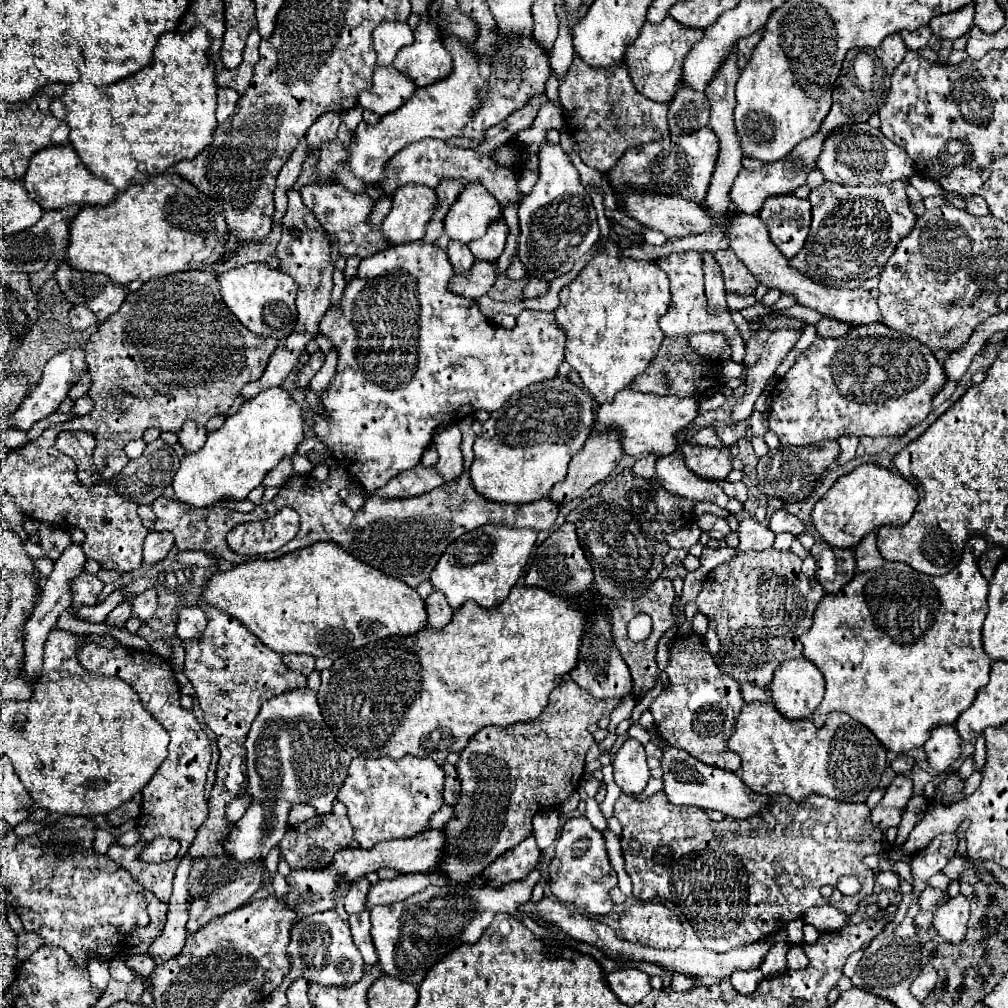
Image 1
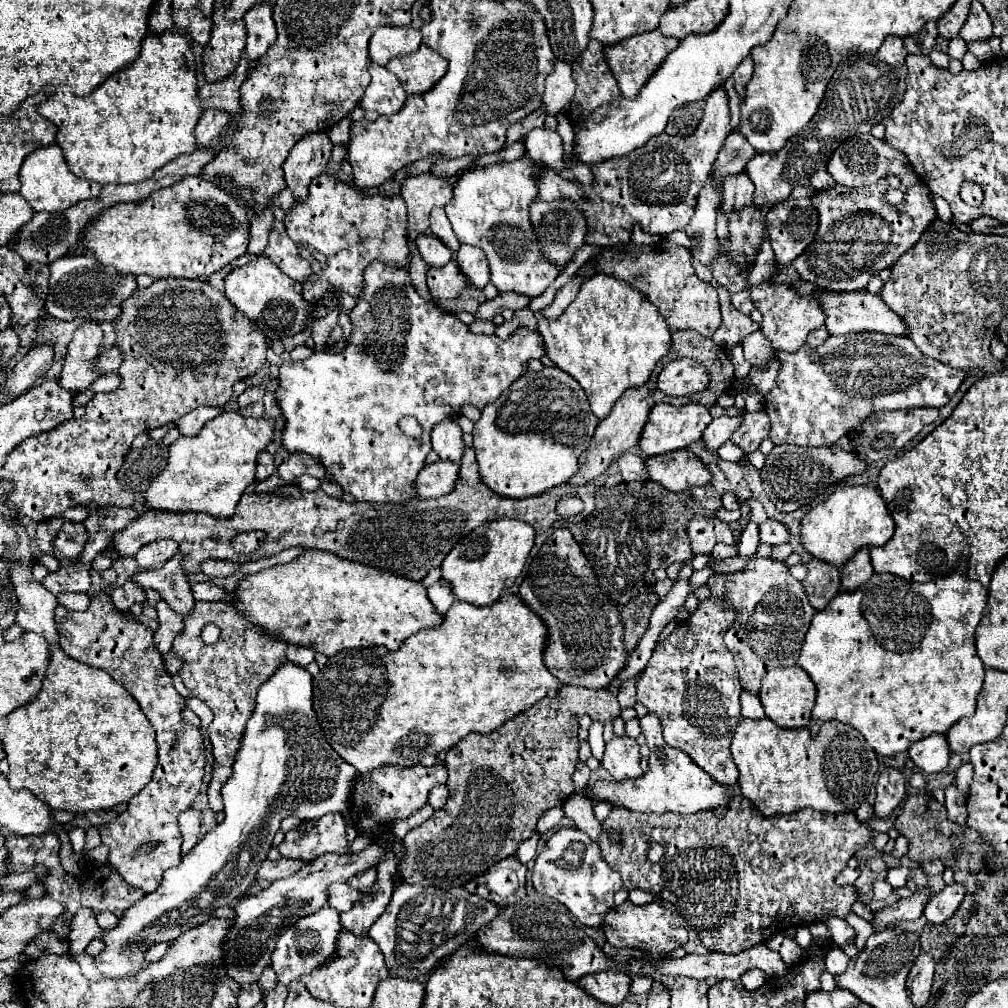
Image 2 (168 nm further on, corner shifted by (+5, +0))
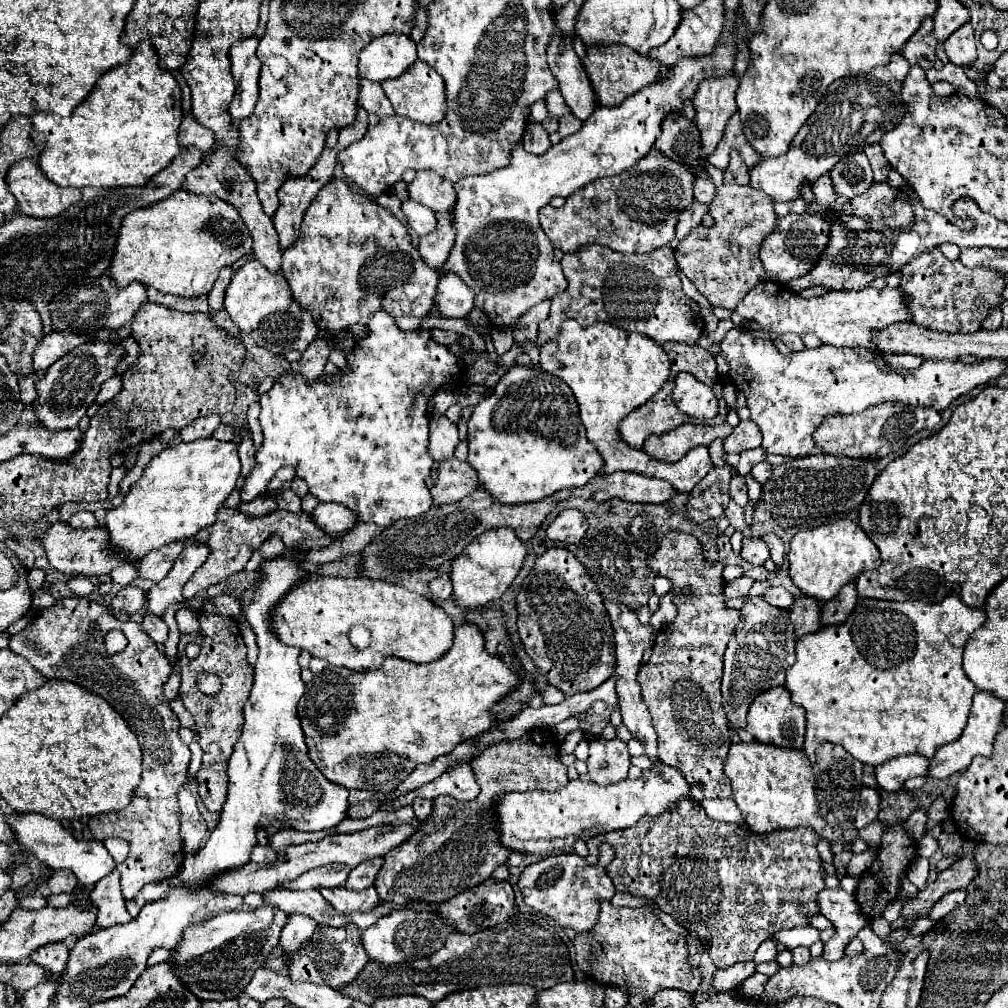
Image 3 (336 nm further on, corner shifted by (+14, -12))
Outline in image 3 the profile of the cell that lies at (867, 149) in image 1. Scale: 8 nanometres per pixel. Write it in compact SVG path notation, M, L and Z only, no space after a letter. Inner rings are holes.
M864 152L850 154L842 158L834 168L830 170L832 186L834 190L844 198L854 198L870 188L872 180L872 168Z

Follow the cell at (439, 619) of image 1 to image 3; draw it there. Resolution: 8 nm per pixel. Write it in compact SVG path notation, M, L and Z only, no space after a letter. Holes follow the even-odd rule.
M448 574L438 576L436 580L430 582L430 594L432 594L432 602L434 604L444 602L444 600L448 600L452 596L452 584L450 584Z

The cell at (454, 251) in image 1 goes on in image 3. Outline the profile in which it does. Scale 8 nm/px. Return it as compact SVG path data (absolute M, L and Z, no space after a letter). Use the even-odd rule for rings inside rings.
M406 200L402 204L402 210L406 214L406 220L408 220L408 226L418 234L418 236L426 236L430 232L434 232L434 228L438 226L438 220L436 220L436 214L418 204L418 202L412 202L412 200Z

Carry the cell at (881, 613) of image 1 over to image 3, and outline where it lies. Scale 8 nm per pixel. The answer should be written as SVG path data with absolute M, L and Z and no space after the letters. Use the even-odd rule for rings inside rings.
M948 594L938 604L864 598L846 624L834 624L798 638L796 662L786 672L786 688L792 700L806 710L806 756L814 762L818 744L834 742L842 744L856 760L880 766L902 754L932 758L942 744L958 740L976 692L962 670L962 650L970 634L980 628L984 620L986 612L962 604L958 594Z

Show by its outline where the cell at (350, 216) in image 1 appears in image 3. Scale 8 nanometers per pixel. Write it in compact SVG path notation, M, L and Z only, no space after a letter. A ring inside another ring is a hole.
M332 178L310 202L304 212L298 240L282 252L282 274L294 300L306 308L318 324L320 338L334 338L336 332L352 324L366 324L378 306L384 306L392 316L424 318L434 308L434 292L438 286L438 272L422 262L418 250L410 242L408 228L402 226L390 210L372 202L370 196L362 190L354 190L342 178Z

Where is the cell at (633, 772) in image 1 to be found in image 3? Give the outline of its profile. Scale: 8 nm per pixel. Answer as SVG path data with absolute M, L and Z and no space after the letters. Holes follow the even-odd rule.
M590 740L590 756L588 756L588 776L600 784L608 786L620 780L626 780L630 768L630 754L622 740Z

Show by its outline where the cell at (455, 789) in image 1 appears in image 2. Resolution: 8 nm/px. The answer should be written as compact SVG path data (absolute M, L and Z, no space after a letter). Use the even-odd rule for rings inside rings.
M439 784L439 786L435 786L435 788L431 788L431 792L429 792L429 804L435 808L435 810L439 810L439 808L443 808L443 804L447 802L447 786L445 784Z

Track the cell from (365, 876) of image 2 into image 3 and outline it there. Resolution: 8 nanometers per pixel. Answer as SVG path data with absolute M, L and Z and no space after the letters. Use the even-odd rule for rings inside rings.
M370 858L370 860L364 860L362 864L358 864L356 868L350 870L350 876L346 880L346 888L350 890L364 890L370 888L376 880L376 874L378 870L382 868L382 858Z

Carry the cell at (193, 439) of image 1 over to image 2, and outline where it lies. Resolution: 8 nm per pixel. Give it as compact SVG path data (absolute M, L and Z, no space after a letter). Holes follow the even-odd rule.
M201 406L201 408L195 408L193 412L189 412L187 416L177 420L177 428L185 436L195 436L203 428L203 424L207 420L211 420L211 418L223 414L223 412L225 412L225 406L217 406L217 408L215 406Z

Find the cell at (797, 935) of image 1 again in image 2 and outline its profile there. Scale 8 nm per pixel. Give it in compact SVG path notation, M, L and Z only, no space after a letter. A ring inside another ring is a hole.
M785 938L781 948L779 948L779 956L787 966L793 966L793 964L799 964L805 958L805 950L799 948L793 938Z

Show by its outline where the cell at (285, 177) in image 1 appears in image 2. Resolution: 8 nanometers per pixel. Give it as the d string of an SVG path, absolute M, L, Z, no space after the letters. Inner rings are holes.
M265 208L263 216L259 216L257 220L251 220L251 240L247 246L249 254L257 254L257 256L263 254L271 228L273 228L273 210Z

